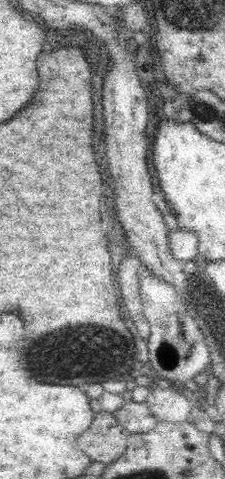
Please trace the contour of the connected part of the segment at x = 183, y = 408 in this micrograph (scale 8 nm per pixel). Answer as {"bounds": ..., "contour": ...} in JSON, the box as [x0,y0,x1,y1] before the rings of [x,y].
{"bounds":[146,384,194,421],"contour":[[[170,384],[155,386],[149,392],[146,404],[158,419],[170,421],[190,420],[190,411],[194,408],[193,402]]]}

